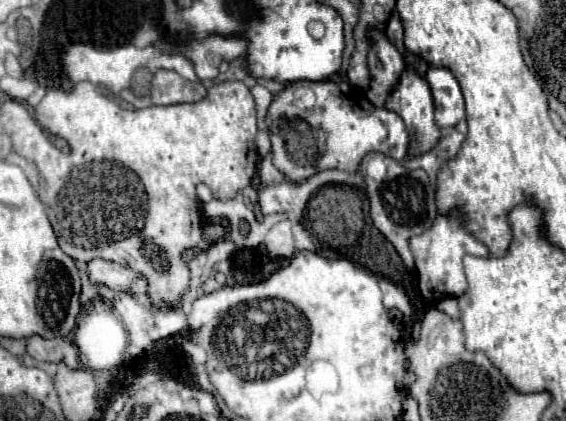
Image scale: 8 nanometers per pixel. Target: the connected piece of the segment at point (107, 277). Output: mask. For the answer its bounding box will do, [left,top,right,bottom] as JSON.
[86,258,146,294]

